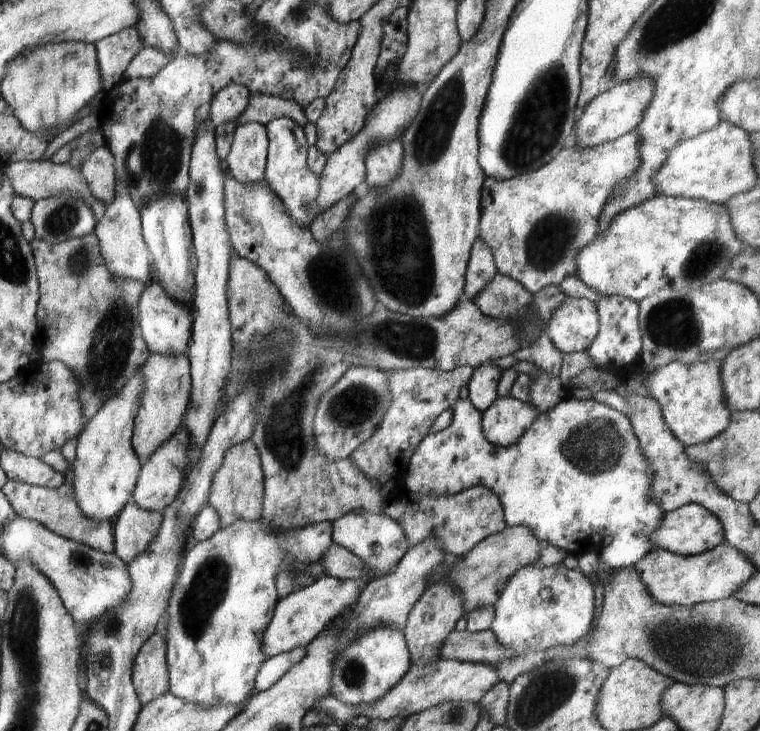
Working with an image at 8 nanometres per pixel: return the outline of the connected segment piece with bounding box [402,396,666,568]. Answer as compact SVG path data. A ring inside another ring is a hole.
M587 397L585 399L564 399L555 408L548 410L548 412L539 413L528 430L522 434L520 440L512 446L494 446L488 442L484 436L483 429L483 415L472 404L469 398L458 398L452 402L452 422L446 428L436 433L426 435L420 442L419 448L416 449L414 456L410 458L410 464L405 479L402 481L402 487L409 492L418 494L434 494L434 496L450 496L451 494L458 494L466 487L474 485L484 485L499 496L503 502L503 512L506 515L507 526L526 526L530 528L531 532L539 539L539 542L548 544L564 550L566 553L572 554L574 557L580 557L587 552L592 552L594 549L597 551L602 550L605 538L610 538L610 546L612 546L612 566L633 566L639 560L646 557L651 550L652 546L652 532L660 526L662 518L666 516L666 510L662 510L656 502L648 500L648 494L652 492L652 470L648 466L648 458L645 458L642 448L640 448L639 439L636 438L635 431L632 430L631 420L622 412L611 408L610 406L594 400L594 398Z

